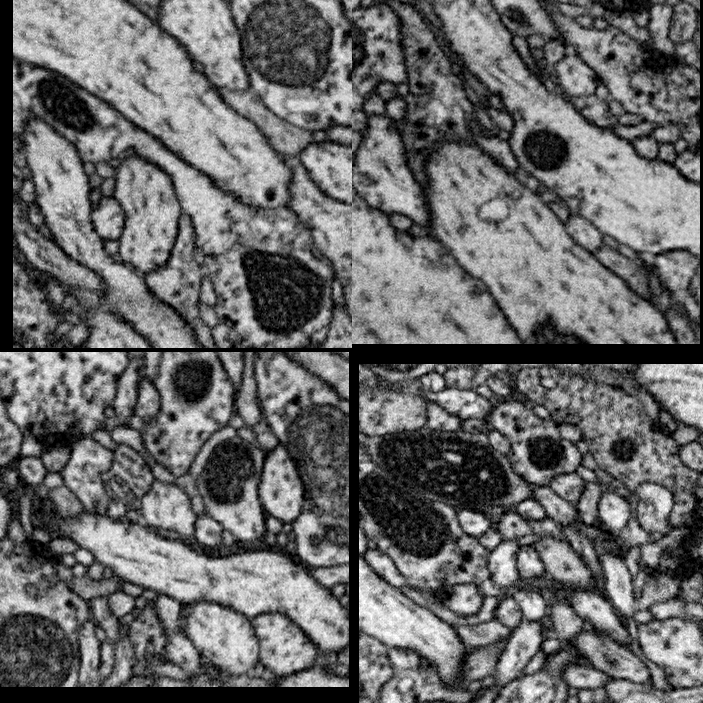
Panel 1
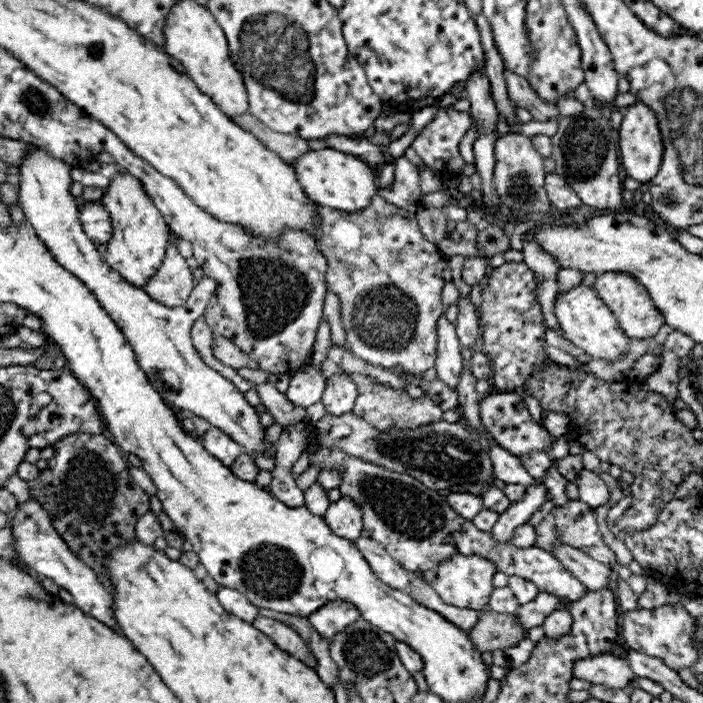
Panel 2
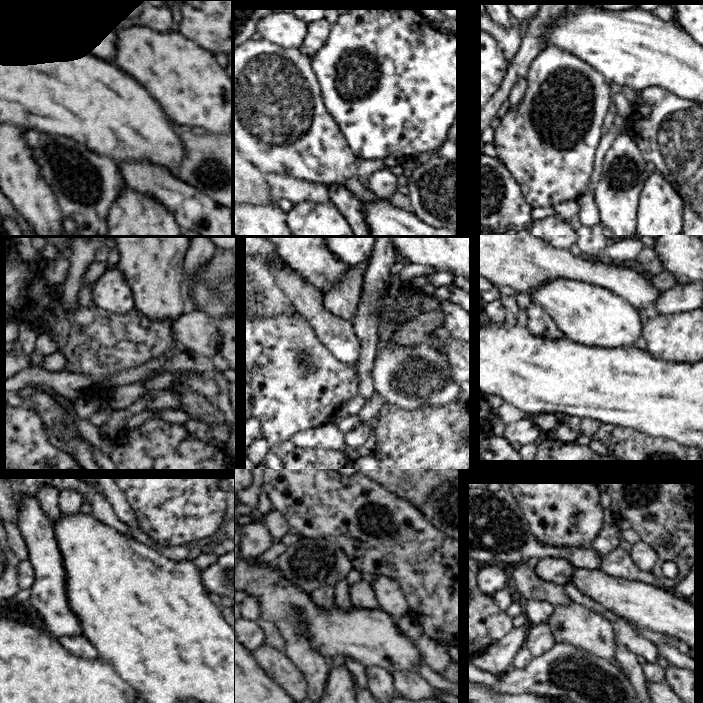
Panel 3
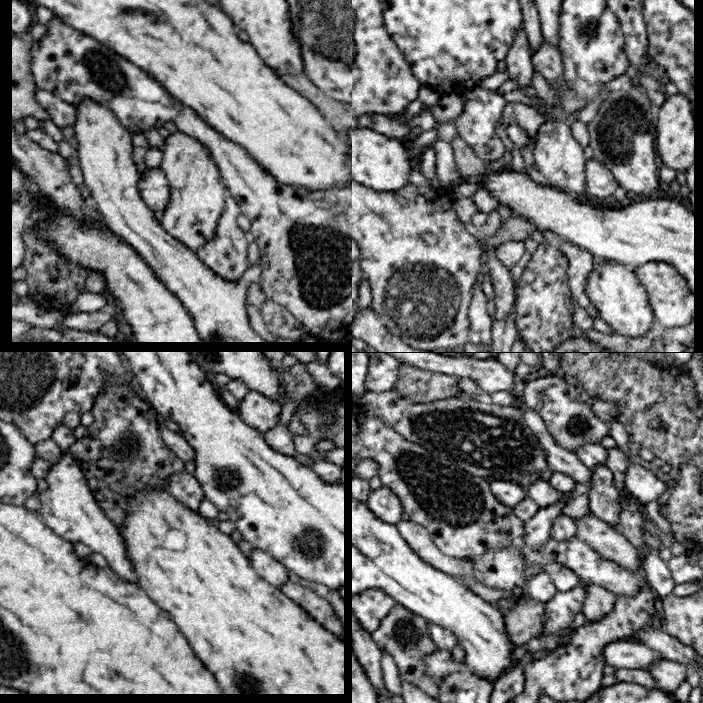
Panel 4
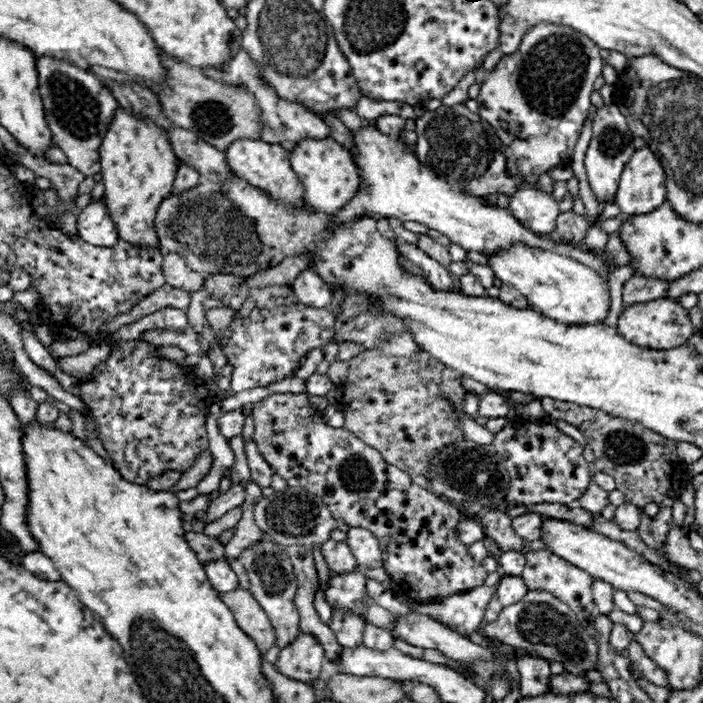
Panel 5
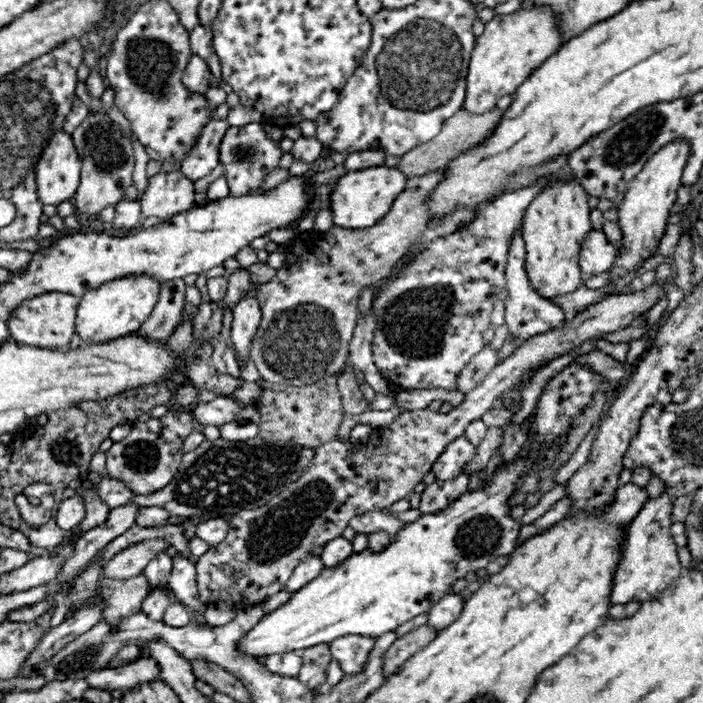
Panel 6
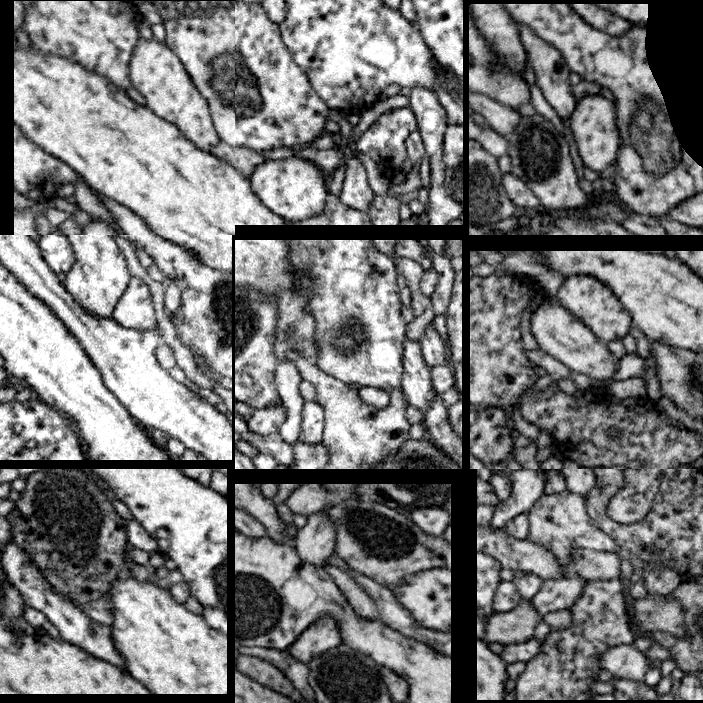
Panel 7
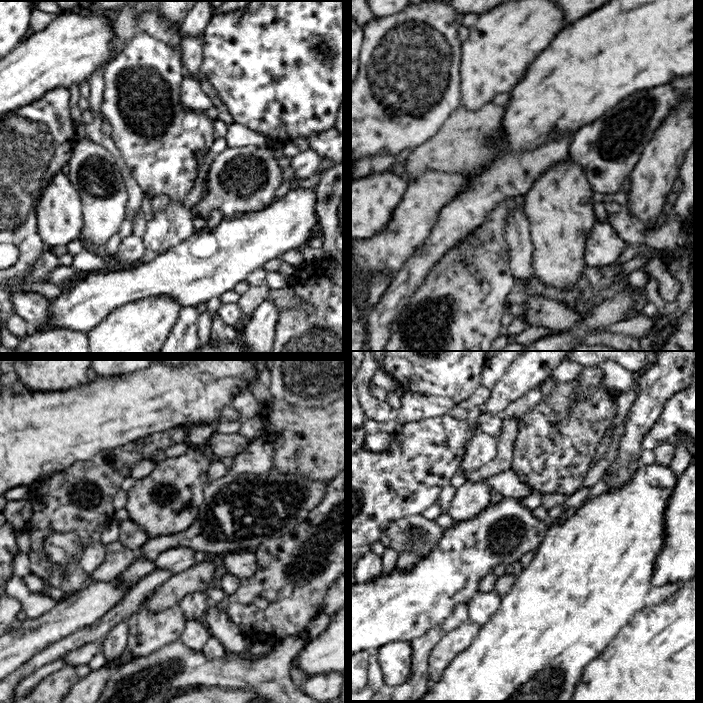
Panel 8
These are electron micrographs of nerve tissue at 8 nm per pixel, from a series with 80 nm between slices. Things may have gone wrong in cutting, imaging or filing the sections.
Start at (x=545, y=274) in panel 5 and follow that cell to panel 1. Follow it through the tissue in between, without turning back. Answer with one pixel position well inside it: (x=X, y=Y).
(x=226, y=639)

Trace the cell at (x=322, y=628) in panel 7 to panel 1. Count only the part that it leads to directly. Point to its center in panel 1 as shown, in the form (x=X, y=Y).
(x=675, y=269)

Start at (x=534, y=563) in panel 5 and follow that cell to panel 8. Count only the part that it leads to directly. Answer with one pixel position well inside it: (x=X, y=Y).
(x=147, y=632)

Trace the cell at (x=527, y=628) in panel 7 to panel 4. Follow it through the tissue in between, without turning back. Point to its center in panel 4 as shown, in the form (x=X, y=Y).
(x=525, y=621)

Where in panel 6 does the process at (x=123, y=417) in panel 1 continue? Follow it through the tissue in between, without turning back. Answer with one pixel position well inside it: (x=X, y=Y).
(x=201, y=41)

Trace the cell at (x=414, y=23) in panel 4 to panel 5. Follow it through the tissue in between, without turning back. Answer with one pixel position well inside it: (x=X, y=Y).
(x=410, y=36)

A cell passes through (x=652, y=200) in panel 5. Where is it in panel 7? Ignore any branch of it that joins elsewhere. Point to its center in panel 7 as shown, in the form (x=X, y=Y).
(x=593, y=125)

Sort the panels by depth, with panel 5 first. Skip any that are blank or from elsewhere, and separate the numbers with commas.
5, 3, 8, 6, 1, 4, 2, 7

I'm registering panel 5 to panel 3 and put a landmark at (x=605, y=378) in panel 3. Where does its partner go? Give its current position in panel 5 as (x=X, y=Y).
(x=575, y=358)

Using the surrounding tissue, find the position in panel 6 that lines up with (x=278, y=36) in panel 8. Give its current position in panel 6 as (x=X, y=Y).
(x=289, y=16)

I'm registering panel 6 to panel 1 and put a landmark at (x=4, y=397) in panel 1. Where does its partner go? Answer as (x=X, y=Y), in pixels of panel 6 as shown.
(x=336, y=84)

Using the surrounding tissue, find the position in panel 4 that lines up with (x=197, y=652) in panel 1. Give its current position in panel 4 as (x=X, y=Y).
(x=587, y=302)

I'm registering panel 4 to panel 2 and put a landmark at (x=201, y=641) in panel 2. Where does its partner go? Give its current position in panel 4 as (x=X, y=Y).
(x=232, y=611)

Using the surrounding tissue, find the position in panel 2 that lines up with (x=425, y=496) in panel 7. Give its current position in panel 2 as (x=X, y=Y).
(x=460, y=477)

